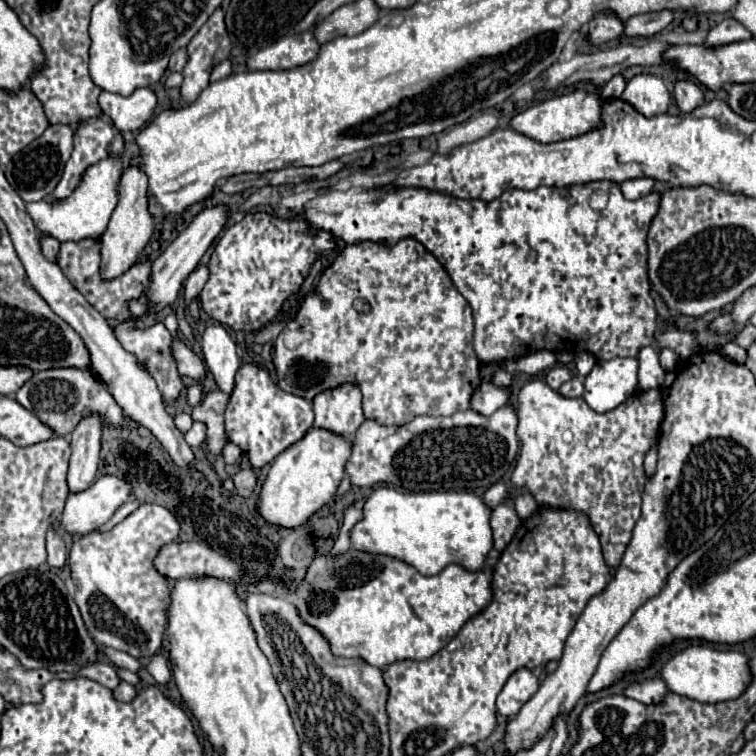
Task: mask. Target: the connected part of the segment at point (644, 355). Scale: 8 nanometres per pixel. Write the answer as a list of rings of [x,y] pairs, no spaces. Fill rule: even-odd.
[[[643,346],[637,352],[637,362],[639,362],[639,386],[643,390],[661,388],[661,382],[665,378],[665,370],[659,364],[655,348],[653,346]]]

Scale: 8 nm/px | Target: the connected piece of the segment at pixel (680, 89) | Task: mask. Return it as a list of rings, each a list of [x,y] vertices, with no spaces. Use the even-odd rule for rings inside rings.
[[[677,80],[673,84],[673,96],[675,96],[675,102],[681,108],[681,112],[691,112],[693,108],[701,106],[701,102],[703,102],[701,88],[691,80]]]

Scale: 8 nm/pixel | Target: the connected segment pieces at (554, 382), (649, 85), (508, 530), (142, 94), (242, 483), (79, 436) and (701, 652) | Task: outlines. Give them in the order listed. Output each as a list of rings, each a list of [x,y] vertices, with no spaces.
[[[555,366],[547,372],[547,384],[557,390],[563,382],[567,382],[569,378],[573,378],[573,372],[567,368],[567,366]]]
[[[639,74],[627,82],[625,92],[621,94],[625,102],[629,102],[637,112],[645,118],[653,118],[665,114],[671,102],[671,94],[661,78],[653,74]]]
[[[499,504],[491,510],[493,544],[497,550],[503,550],[511,542],[519,524],[521,524],[521,520],[519,520],[519,516],[511,504]]]
[[[137,88],[131,96],[121,96],[113,92],[99,94],[101,110],[113,120],[117,130],[135,132],[149,122],[157,106],[157,96],[151,88]]]
[[[247,468],[247,470],[241,470],[239,474],[233,476],[233,482],[235,482],[235,488],[237,488],[237,494],[247,498],[253,494],[255,486],[257,486],[257,476],[253,472],[253,468]]]
[[[97,416],[83,418],[79,426],[71,434],[71,462],[67,474],[69,494],[77,494],[85,490],[95,474],[99,462],[99,448],[101,448],[101,422]]]
[[[687,646],[673,654],[659,672],[659,678],[675,694],[699,700],[699,702],[723,702],[737,698],[749,684],[747,656],[735,650],[713,650],[709,646]]]

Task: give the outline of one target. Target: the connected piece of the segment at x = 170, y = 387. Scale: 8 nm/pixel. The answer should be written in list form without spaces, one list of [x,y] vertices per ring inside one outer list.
[[[129,318],[121,324],[117,324],[113,328],[113,334],[117,336],[117,340],[121,342],[121,346],[131,352],[143,366],[145,370],[155,378],[161,394],[163,394],[163,400],[165,402],[175,402],[179,398],[179,394],[185,390],[185,384],[183,384],[183,378],[177,370],[177,362],[175,362],[175,356],[173,356],[173,350],[171,350],[171,344],[173,344],[173,338],[171,338],[171,332],[165,328],[163,322],[157,322],[149,328],[137,328],[135,326],[135,318]]]

